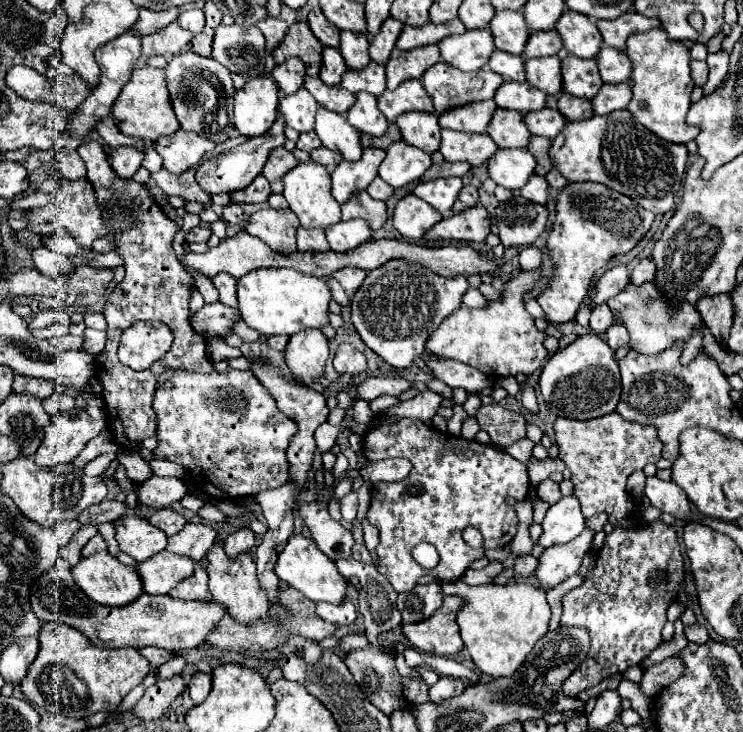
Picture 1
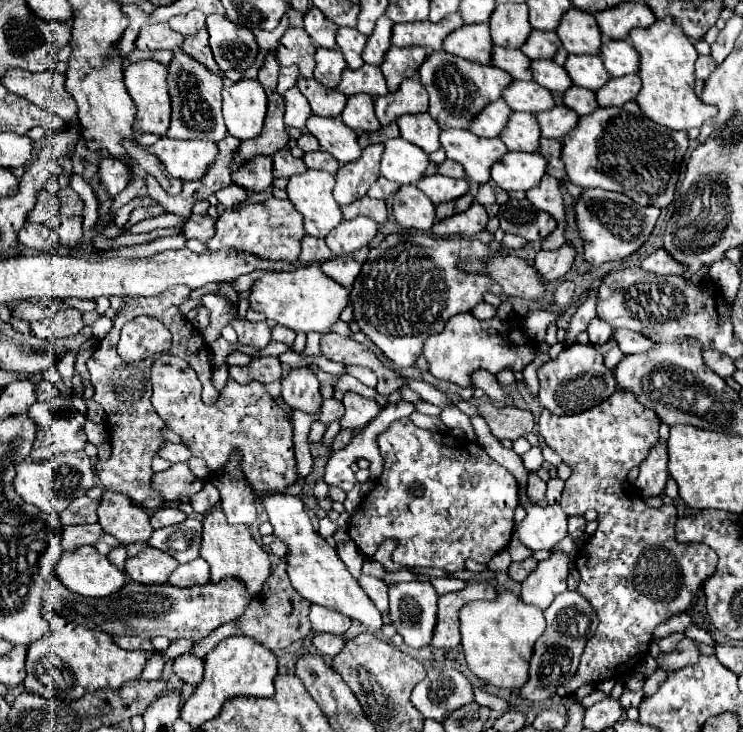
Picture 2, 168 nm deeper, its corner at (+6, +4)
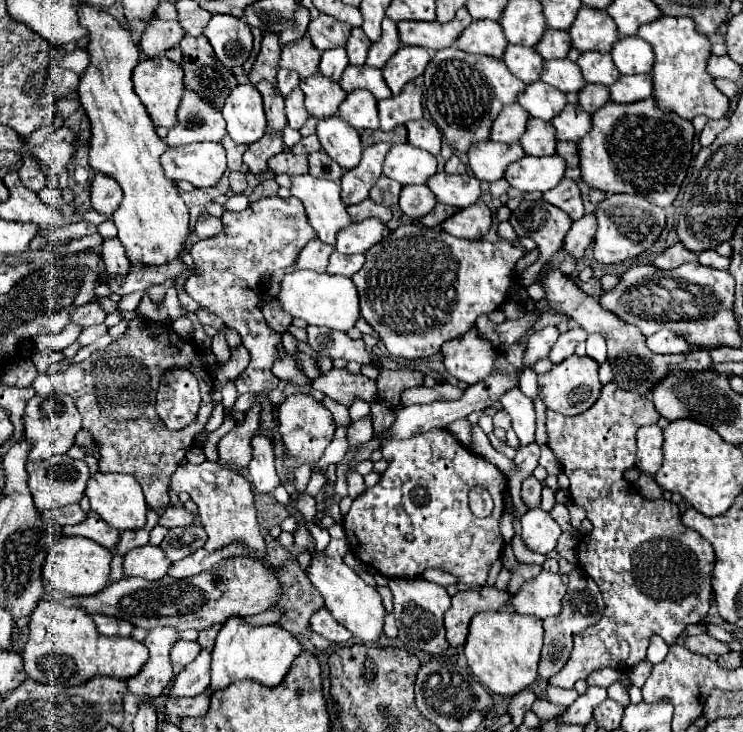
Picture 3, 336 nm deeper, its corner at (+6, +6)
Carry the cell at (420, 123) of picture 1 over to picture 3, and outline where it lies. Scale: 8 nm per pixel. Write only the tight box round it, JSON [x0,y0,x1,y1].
[406,119,442,155]

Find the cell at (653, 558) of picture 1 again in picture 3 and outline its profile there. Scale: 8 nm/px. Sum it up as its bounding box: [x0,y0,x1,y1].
[546,381,716,689]

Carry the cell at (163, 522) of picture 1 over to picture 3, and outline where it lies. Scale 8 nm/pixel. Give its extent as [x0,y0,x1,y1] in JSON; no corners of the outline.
[158,507,194,527]

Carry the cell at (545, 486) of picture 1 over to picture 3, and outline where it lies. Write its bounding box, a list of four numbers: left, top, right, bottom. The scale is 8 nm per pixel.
[522,477,542,509]

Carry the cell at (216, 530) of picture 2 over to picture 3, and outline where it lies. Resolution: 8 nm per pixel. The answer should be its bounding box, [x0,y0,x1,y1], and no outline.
[170,461,266,561]

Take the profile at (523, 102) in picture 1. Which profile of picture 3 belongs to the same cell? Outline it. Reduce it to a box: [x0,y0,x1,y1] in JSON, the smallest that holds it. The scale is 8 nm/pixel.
[518,81,566,121]

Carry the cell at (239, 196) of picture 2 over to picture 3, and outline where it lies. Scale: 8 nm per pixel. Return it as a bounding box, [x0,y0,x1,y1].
[230,171,248,195]

